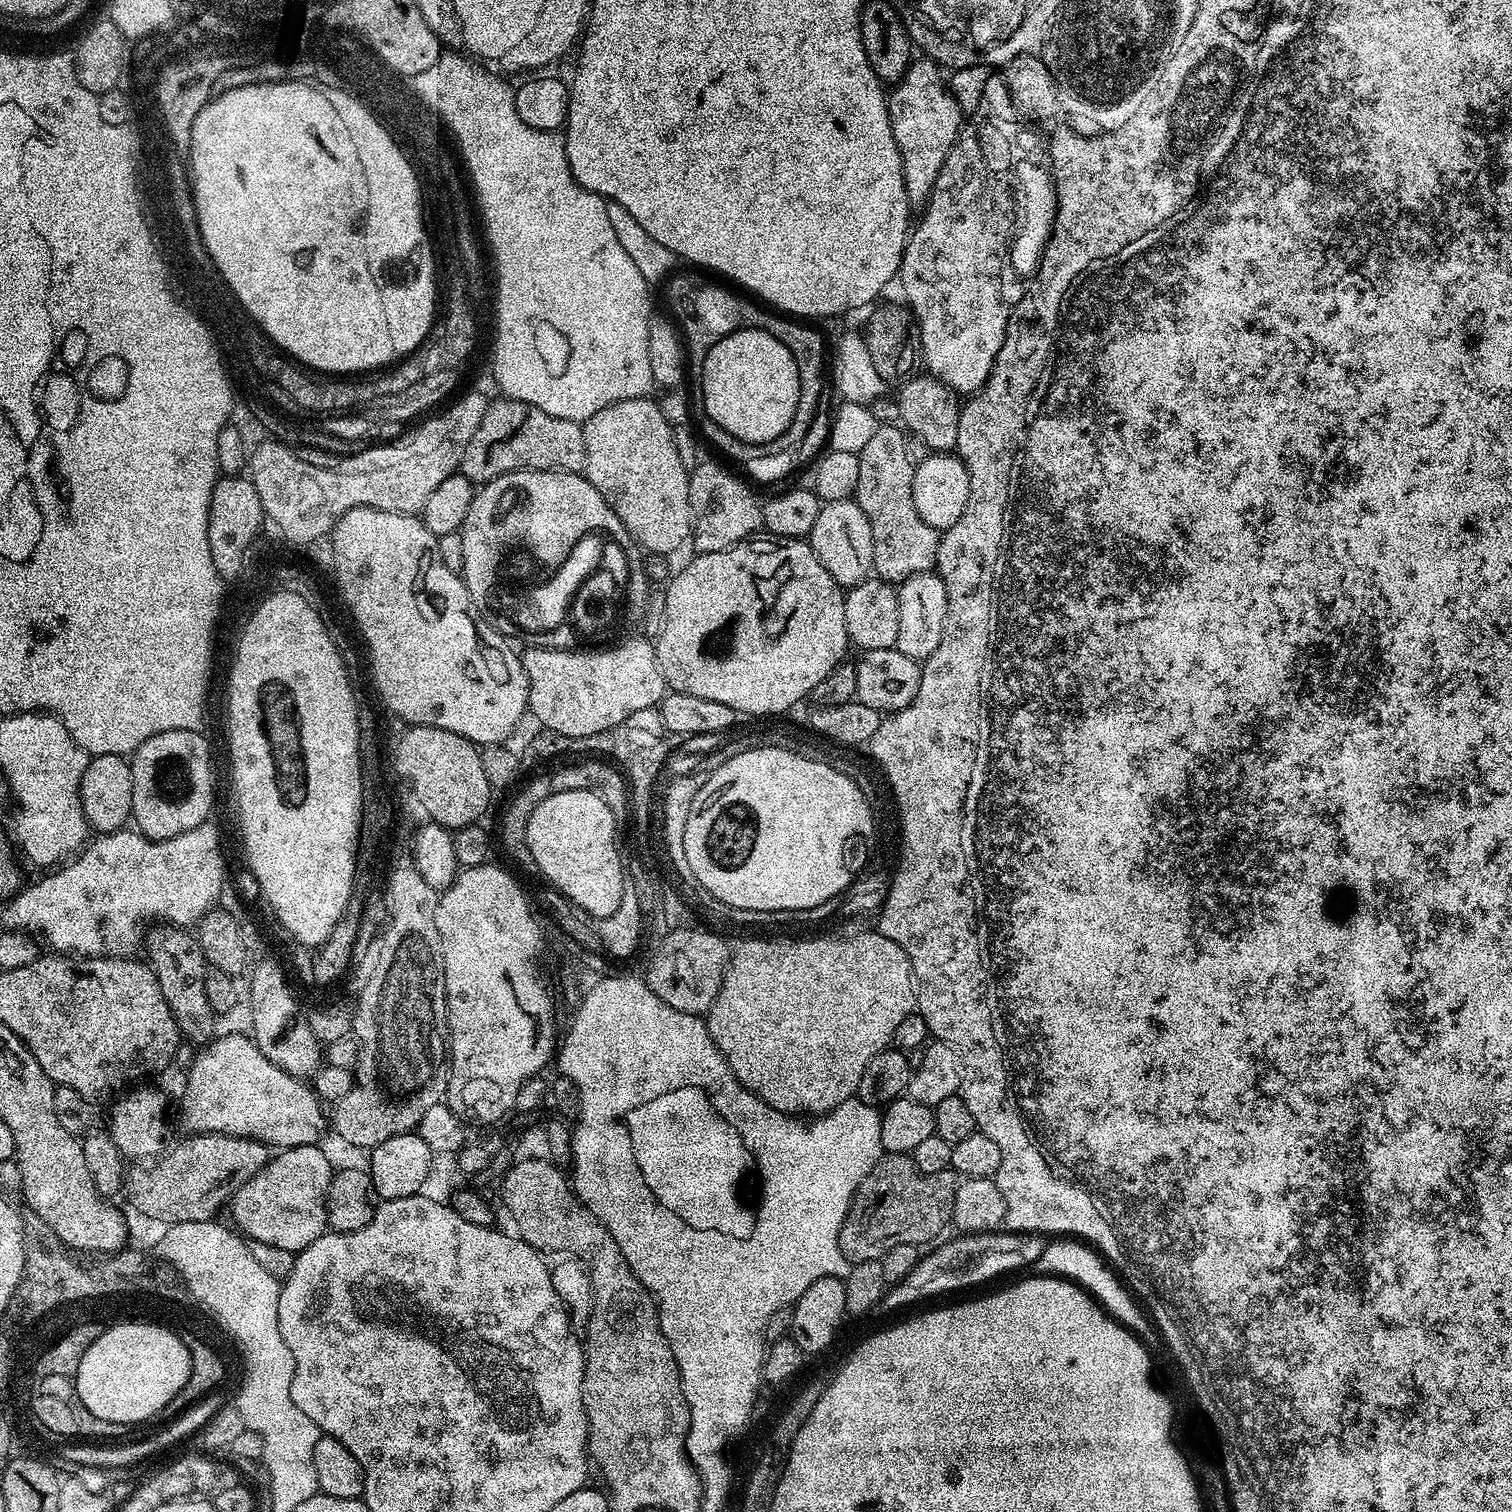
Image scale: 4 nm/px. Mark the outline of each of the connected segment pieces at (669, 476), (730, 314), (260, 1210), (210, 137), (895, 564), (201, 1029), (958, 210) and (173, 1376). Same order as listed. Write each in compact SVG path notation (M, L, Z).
M648 396L630 398L614 402L598 414L583 421L586 438L586 466L583 475L606 498L608 505L618 514L622 526L630 533L635 543L645 553L653 556L671 557L671 552L689 543L692 535L692 515L690 514L690 494L688 478L690 472L683 468L685 457L676 449L672 428L664 417L664 412Z
M724 287L720 292L700 292L700 296L696 296L696 300L692 300L692 292L688 292L688 288L684 288L684 296L680 296L680 288L676 288L676 292L672 292L672 295L666 298L666 304L669 308L674 304L680 304L680 300L684 300L684 308L688 308L688 312L692 312L692 316L696 316L696 320L700 320L700 324L708 324L708 328L760 328L764 332L774 334L774 338L778 338L778 342L782 342L782 346L786 346L786 350L790 350L790 354L794 354L794 362L798 366L798 376L808 376L808 380L804 380L804 396L798 394L798 406L794 410L796 424L790 422L789 428L792 429L792 436L782 434L776 440L765 444L743 444L741 440L734 439L729 432L722 430L722 426L718 426L714 421L707 418L699 421L698 426L704 431L705 438L718 451L725 452L732 462L739 462L742 458L757 458L765 453L779 452L780 448L785 448L787 445L794 446L803 441L803 436L807 434L808 427L811 426L812 419L816 416L816 407L820 404L820 391L824 388L820 379L823 376L825 379L826 376L826 358L824 362L823 338L814 329L807 328L804 325L807 323L796 318L789 318L784 314L777 314L772 310L763 312L759 308L761 305L755 299L749 298L739 291L736 291L737 293L732 291L736 290Z
M319 1143L277 1151L265 1168L233 1194L231 1223L249 1241L295 1253L302 1251L329 1231L326 1198L333 1171Z
M291 78L277 83L238 85L210 100L198 118L194 118L192 127L190 177L193 202L205 249L227 284L228 292L277 349L283 350L296 362L303 357L309 362L310 368L318 373L371 373L391 365L393 361L390 358L392 344L388 344L388 331L384 328L384 315L380 312L380 299L376 296L376 288L372 288L372 280L368 280L368 268L364 268L364 248L360 248L360 236L356 236L356 219L360 216L360 204L364 201L360 164L356 164L356 152L348 152L348 136L340 120L332 116L332 108L320 100L320 91L311 83L297 82Z
M888 422L877 426L870 442L858 454L858 486L854 499L870 522L875 575L887 582L902 582L914 574L933 571L940 545L941 533L926 526L918 518L918 510L914 510L914 465L906 458L905 439L905 433L895 423Z
M160 924L147 933L144 944L146 952L148 948L150 967L158 978L163 997L175 1016L181 1035L187 1041L196 1043L196 1046L209 1043L215 1037L216 1030L214 1013L205 992L208 963L195 935L180 926Z
M956 144L950 154L946 154L946 162L922 212L924 217L920 225L911 229L908 243L904 245L898 273L906 286L907 307L911 308L916 323L920 325L922 364L953 392L975 394L984 387L992 373L998 350L1002 350L1012 308L1018 306L1024 293L1022 281L1009 268L1005 255L1005 231L1009 221L1007 204L1002 200L1002 193L995 192L992 180L988 180L980 156Z
M131 1323L116 1324L113 1328L105 1327L99 1338L88 1347L86 1354L82 1354L82 1362L74 1377L75 1399L83 1402L85 1412L94 1414L94 1418L102 1418L110 1426L140 1424L151 1416L155 1417L168 1402L175 1398L190 1378L190 1351L171 1327L164 1327L160 1323Z

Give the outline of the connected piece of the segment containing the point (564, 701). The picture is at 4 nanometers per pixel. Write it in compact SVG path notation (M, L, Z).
M637 635L633 640L624 640L613 648L600 648L597 652L537 646L530 646L522 652L524 673L528 679L528 712L537 720L537 725L573 742L625 723L638 710L657 707L666 694L666 685L662 670L658 666L656 645L651 639Z

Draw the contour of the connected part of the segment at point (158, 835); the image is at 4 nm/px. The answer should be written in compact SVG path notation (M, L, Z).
M166 730L146 738L131 753L134 778L132 820L143 836L151 840L174 838L205 823L212 812L212 752L200 732Z

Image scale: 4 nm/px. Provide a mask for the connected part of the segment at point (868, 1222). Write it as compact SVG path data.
M908 1154L881 1156L852 1196L852 1204L842 1222L840 1249L849 1265L879 1260L890 1246L924 1246L927 1240L935 1241L935 1236L952 1224L954 1194L960 1182L961 1177L951 1170L922 1174Z

